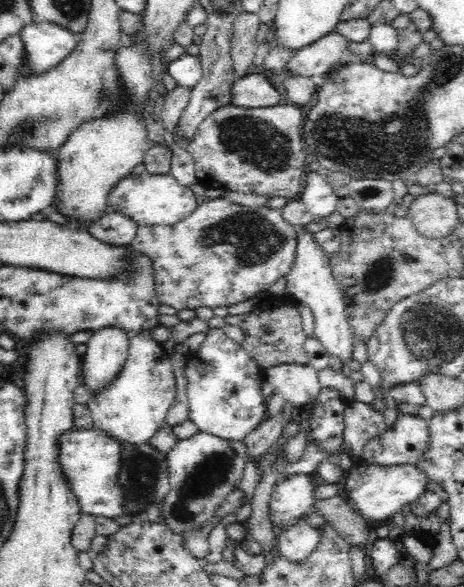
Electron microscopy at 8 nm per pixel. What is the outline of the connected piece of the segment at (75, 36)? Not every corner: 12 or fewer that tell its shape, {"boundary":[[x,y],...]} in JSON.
{"boundary":[[44,20],[26,23],[24,78],[56,67],[80,34]]}

